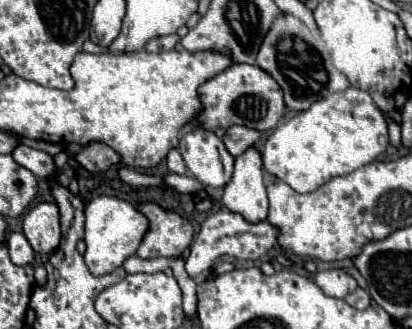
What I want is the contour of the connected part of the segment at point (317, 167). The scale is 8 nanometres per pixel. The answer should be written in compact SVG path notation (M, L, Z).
M350 87L312 103L310 109L276 127L264 145L262 163L270 175L288 183L296 193L310 193L334 177L372 163L386 147L388 129L382 111L366 91Z

